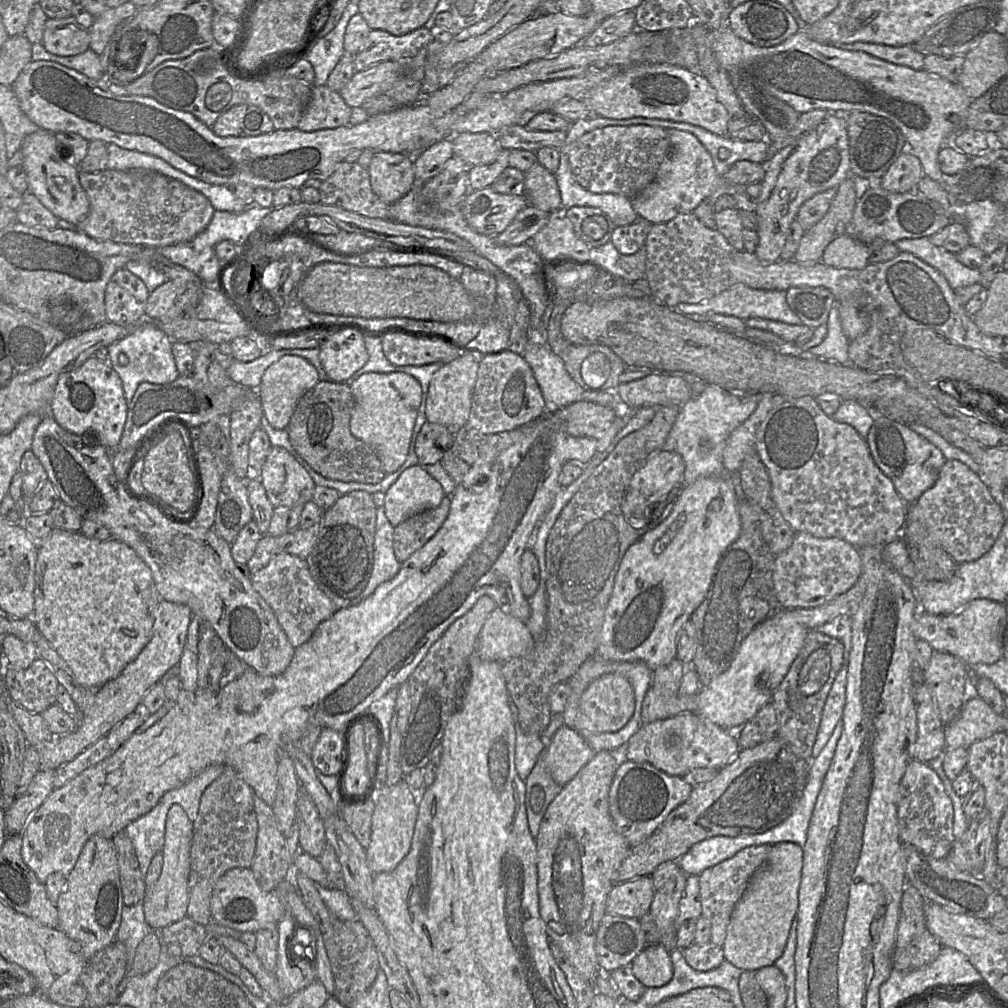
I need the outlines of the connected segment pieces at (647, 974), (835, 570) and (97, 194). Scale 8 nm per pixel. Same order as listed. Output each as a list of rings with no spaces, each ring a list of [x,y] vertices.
[[[662,944],[646,945],[632,961],[632,972],[644,987],[662,987],[673,977],[670,952]]]
[[[796,532],[791,546],[776,555],[773,584],[777,603],[785,609],[814,608],[846,593],[858,581],[862,564],[859,549],[839,538],[818,538]]]
[[[145,169],[79,172],[79,183],[88,197],[88,216],[76,227],[98,241],[163,247],[190,241],[203,231],[215,212],[210,201],[185,184]]]

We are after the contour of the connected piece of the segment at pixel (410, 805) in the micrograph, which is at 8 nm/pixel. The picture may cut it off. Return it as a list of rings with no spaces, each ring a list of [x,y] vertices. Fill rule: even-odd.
[[[403,779],[394,785],[385,785],[378,789],[374,801],[371,840],[365,851],[368,867],[376,875],[394,870],[408,854],[418,815],[419,798]]]

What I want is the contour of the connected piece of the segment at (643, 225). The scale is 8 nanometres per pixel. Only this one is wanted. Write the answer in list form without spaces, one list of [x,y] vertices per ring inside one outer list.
[[[638,216],[637,219],[629,225],[616,226],[610,241],[621,254],[635,254],[644,246],[652,225],[650,221]]]

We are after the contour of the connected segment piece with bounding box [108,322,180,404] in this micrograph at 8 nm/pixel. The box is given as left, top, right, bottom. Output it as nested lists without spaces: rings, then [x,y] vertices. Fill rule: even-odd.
[[[155,322],[137,325],[128,335],[108,347],[111,367],[122,380],[124,396],[129,404],[142,382],[166,384],[175,381],[180,375],[172,353],[173,341],[163,332]],[[125,354],[128,364],[121,366],[118,357]]]

